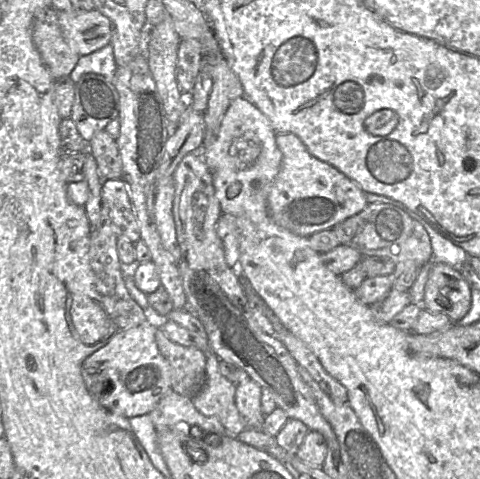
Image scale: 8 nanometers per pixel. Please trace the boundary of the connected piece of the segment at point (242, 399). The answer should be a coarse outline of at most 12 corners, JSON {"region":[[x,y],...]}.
{"region":[[238,383],[235,404],[249,429],[261,429],[262,388]]}

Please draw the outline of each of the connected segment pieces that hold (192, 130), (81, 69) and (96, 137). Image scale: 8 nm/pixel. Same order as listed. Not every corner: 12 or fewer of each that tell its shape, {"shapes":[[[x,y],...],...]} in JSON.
{"shapes":[[[189,106],[166,142],[157,182],[201,150],[204,114]],[[109,43],[80,56],[69,77],[95,73],[112,81],[117,66]],[[105,129],[88,150],[103,180],[123,178],[117,142]]]}

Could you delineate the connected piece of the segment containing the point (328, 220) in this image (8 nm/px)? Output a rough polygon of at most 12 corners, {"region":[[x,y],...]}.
{"region":[[277,133],[276,224],[309,237],[366,207],[365,192]]}

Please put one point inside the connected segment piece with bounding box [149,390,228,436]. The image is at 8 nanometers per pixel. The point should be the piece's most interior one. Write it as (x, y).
(173, 408)

